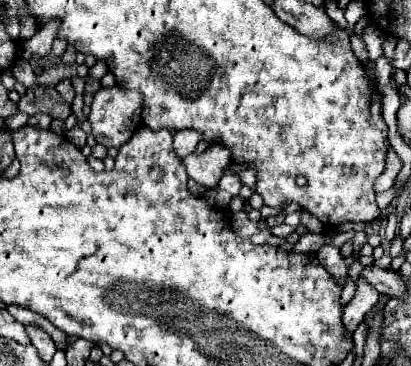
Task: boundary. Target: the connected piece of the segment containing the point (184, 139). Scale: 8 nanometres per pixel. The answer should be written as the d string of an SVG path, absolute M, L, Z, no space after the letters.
M178 130L178 132L174 132L174 150L182 158L192 154L200 142L202 142L200 132L194 132L194 130Z

